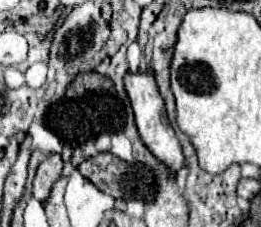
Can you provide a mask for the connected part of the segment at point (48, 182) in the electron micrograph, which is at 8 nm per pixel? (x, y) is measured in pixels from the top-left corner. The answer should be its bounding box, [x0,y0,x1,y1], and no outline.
[34,155,62,203]

